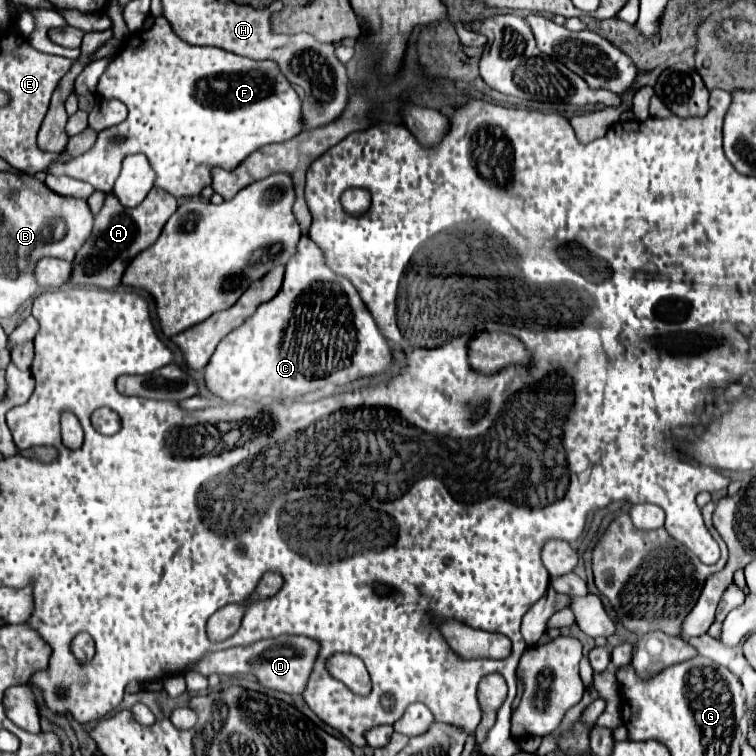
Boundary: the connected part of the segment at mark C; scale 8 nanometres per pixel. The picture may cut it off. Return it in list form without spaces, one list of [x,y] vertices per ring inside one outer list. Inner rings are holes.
[[[302,235],[298,253],[286,265],[278,295],[260,305],[252,317],[218,343],[204,377],[210,393],[224,401],[240,397],[288,399],[316,391],[326,383],[344,385],[364,375],[376,375],[390,363],[390,347],[354,285],[336,275],[326,265],[320,247],[308,235]],[[290,319],[292,333],[288,333]],[[316,371],[322,371],[322,377]]]

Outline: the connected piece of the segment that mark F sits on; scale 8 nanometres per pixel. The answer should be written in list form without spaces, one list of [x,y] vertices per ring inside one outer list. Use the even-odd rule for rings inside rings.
[[[156,17],[152,29],[138,31],[128,37],[120,55],[114,57],[114,63],[108,65],[106,73],[98,81],[96,91],[100,97],[120,99],[126,103],[126,121],[100,131],[96,143],[86,153],[66,163],[50,163],[46,167],[46,173],[80,179],[98,191],[110,193],[122,171],[122,159],[132,153],[142,153],[156,173],[156,189],[164,189],[176,199],[200,195],[202,187],[210,183],[212,167],[234,171],[260,147],[288,141],[304,131],[306,121],[302,115],[302,99],[276,65],[278,63],[274,61],[254,61],[218,47],[190,45],[174,35],[172,25],[166,17]]]

